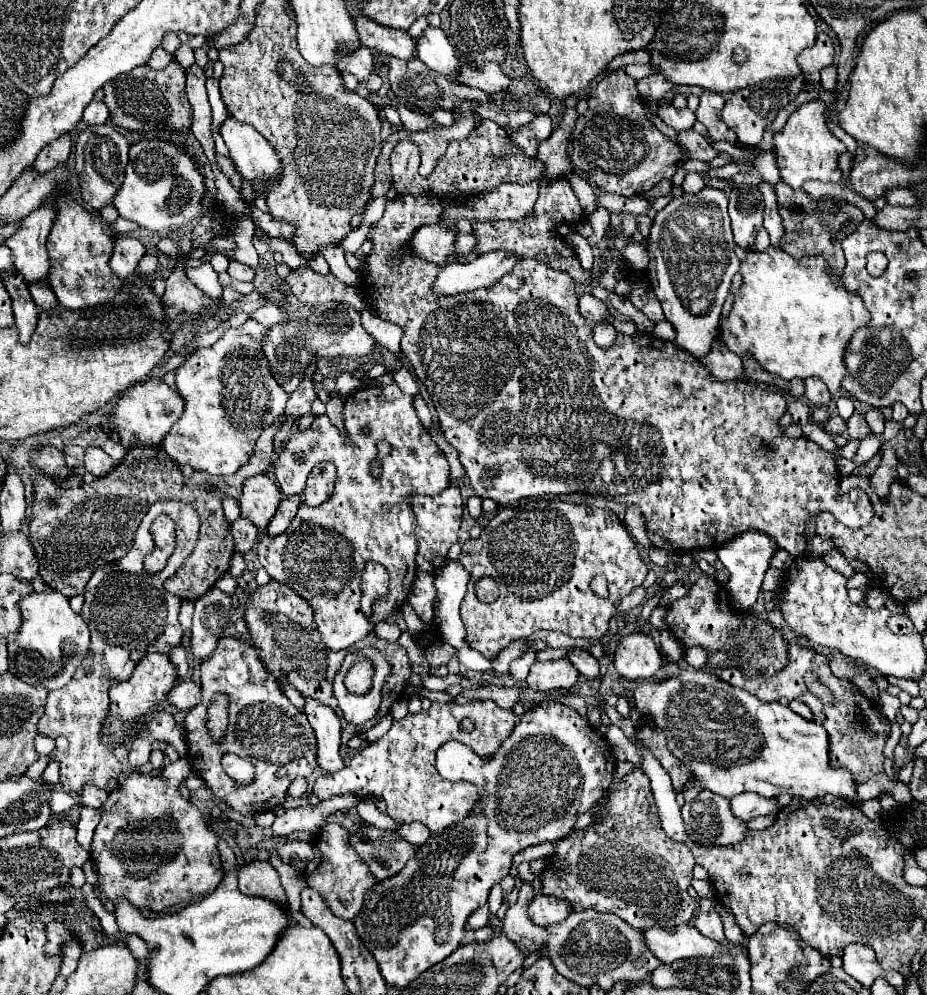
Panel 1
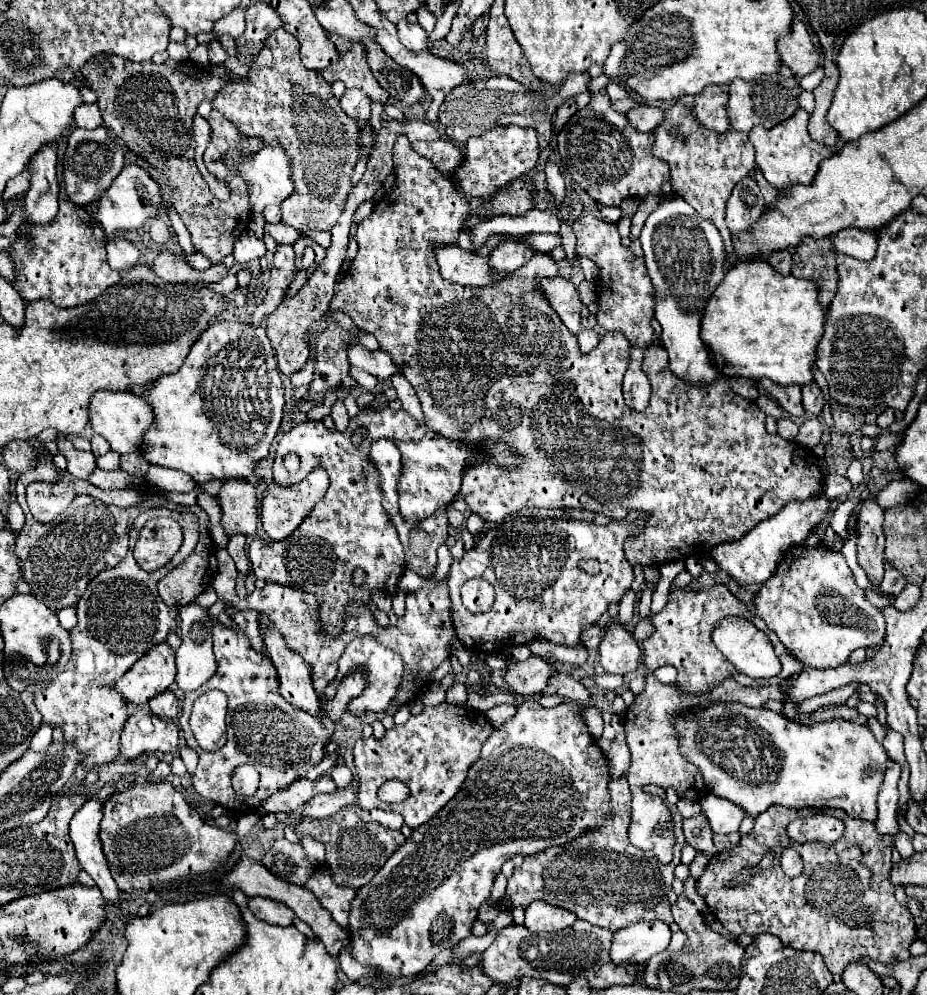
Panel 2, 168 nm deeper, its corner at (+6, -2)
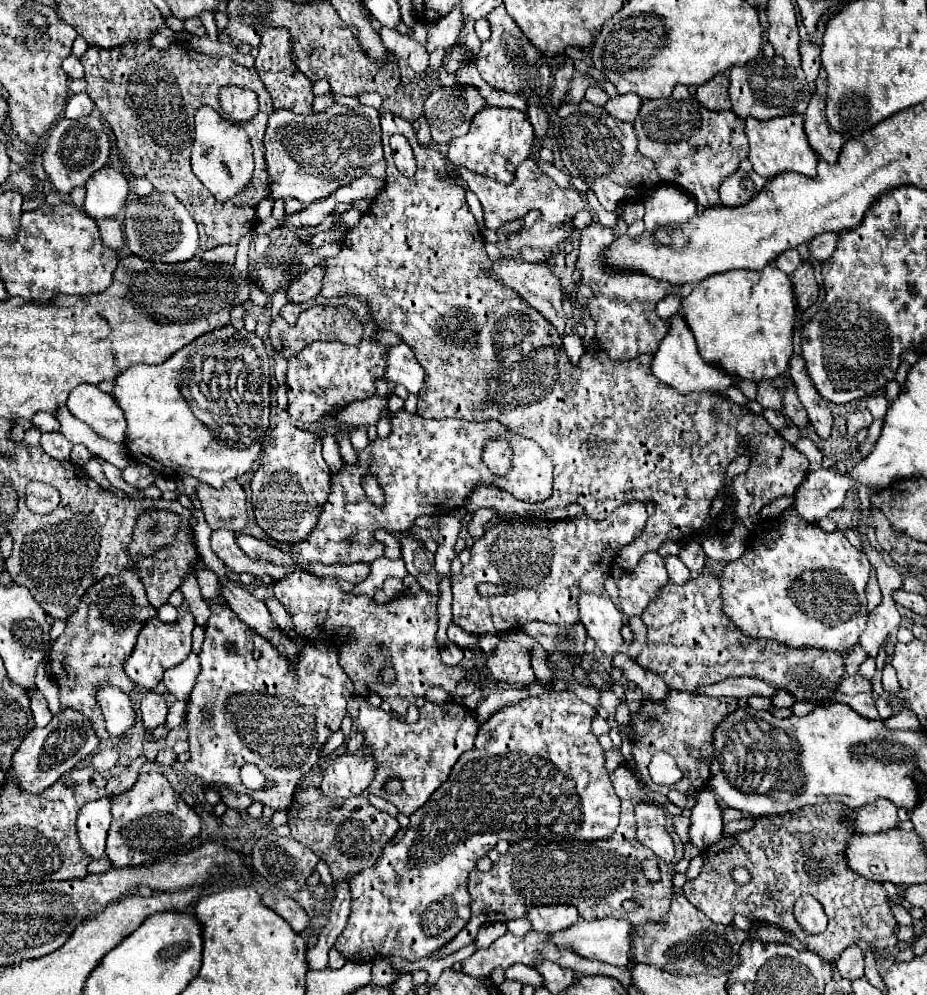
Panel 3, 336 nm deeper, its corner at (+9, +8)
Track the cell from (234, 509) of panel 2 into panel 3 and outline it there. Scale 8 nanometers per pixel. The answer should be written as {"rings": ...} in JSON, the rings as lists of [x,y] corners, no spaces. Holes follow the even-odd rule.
{"rings":[[[228,481],[222,489],[200,483],[196,489],[196,497],[202,505],[204,519],[212,527],[212,531],[230,529],[234,533],[240,533],[244,529],[248,521],[246,495],[236,481]]]}

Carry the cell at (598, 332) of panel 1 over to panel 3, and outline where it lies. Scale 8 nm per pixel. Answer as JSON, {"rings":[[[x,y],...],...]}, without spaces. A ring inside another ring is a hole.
{"rings":[[[570,333],[570,335],[566,335],[562,341],[564,341],[564,353],[568,355],[570,363],[578,363],[580,357],[582,357],[582,353],[584,353],[582,339],[578,337],[578,333]]]}

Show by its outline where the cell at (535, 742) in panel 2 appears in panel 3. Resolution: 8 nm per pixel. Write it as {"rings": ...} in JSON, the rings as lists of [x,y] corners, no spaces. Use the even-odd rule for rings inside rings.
{"rings":[[[568,691],[530,697],[496,711],[478,729],[474,749],[460,757],[446,783],[432,793],[422,809],[410,815],[410,827],[398,843],[386,843],[370,869],[350,877],[352,911],[334,947],[348,961],[372,963],[378,957],[420,961],[444,947],[468,923],[470,895],[466,885],[470,869],[500,839],[514,843],[518,839],[600,841],[612,837],[618,827],[620,801],[604,767],[604,751],[590,727],[594,717],[596,709]]]}

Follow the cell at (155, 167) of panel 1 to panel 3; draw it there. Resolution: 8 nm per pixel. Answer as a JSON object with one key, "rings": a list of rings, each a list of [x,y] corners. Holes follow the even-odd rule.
{"rings":[[[104,167],[86,181],[86,213],[100,221],[122,211],[128,197],[128,179],[120,169]]]}

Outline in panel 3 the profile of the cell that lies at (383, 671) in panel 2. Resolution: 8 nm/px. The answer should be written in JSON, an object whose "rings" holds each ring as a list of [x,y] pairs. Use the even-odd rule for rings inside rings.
{"rings":[[[214,603],[210,609],[212,615],[206,627],[206,639],[202,653],[198,655],[200,675],[196,677],[196,685],[188,697],[186,707],[186,729],[192,755],[192,759],[186,763],[186,771],[196,775],[206,785],[224,783],[238,793],[252,795],[254,801],[266,807],[286,809],[294,797],[298,781],[318,763],[320,751],[328,737],[340,729],[346,701],[350,699],[354,685],[338,665],[338,651],[330,647],[330,643],[326,645],[320,641],[320,645],[306,645],[302,653],[298,653],[298,661],[290,663],[288,657],[282,657],[282,653],[270,645],[270,641],[258,637],[258,633],[254,633],[254,629],[250,629],[244,621],[238,621],[226,603]],[[254,649],[262,651],[260,659],[252,657]],[[244,763],[254,763],[260,771],[264,771],[266,779],[274,781],[274,787],[266,791],[242,789],[240,767]]]}

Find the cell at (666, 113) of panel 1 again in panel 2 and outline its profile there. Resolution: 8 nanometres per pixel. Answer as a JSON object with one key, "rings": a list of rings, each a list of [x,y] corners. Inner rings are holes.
{"rings":[[[641,105],[631,109],[629,113],[629,123],[633,127],[637,127],[637,131],[655,131],[661,125],[661,119],[665,117],[665,111],[659,107],[651,107],[651,105]]]}

